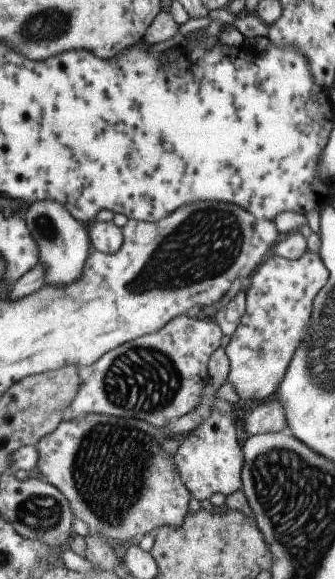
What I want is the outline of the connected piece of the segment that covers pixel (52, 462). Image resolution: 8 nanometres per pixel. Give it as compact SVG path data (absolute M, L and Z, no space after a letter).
M93 413L83 415L83 417L79 419L62 420L51 433L44 435L34 444L35 449L37 449L36 466L39 473L45 477L45 481L49 483L49 485L52 485L57 491L63 493L63 497L69 501L69 511L71 511L73 518L81 519L81 521L87 525L88 535L95 534L102 536L112 542L119 552L131 543L137 543L145 533L153 534L159 527L179 527L179 525L183 523L185 515L187 515L187 509L189 509L187 503L189 503L191 497L189 491L185 489L185 485L181 483L181 479L179 479L180 475L177 475L177 471L175 471L173 456L171 456L171 453L167 453L167 451L161 449L159 443L155 441L153 433L157 433L157 429L155 429L155 427L149 427L149 425L143 423L143 421L117 419L117 417L109 417L109 415L103 414L95 415L95 413Z

